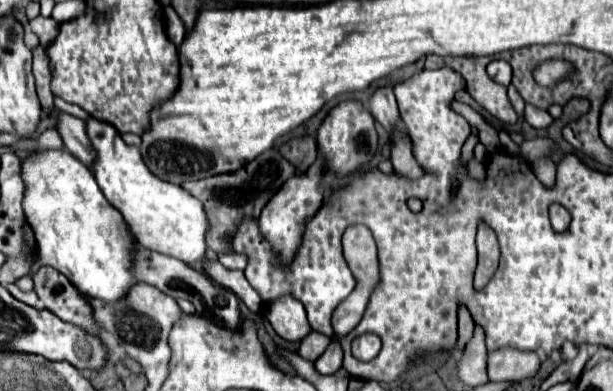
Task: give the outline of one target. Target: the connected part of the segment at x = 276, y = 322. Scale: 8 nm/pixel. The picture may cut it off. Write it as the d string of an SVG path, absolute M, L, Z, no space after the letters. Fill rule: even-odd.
M279 296L275 302L267 306L265 316L271 322L273 330L285 340L303 340L311 332L305 308L293 296Z

